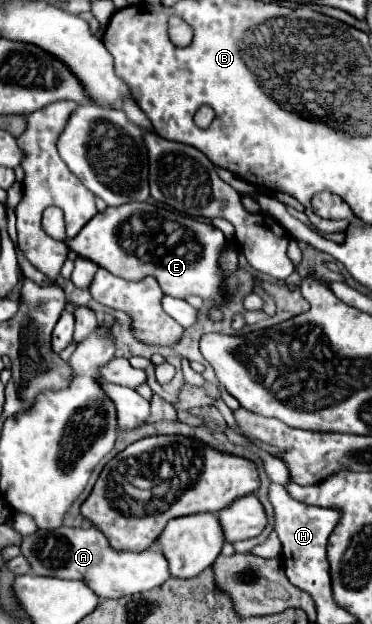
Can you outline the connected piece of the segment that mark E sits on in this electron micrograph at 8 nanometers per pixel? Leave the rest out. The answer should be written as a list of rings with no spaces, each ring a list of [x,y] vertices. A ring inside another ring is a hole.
[[[128,203],[120,207],[106,207],[106,211],[96,213],[74,239],[66,237],[64,215],[56,206],[44,210],[41,224],[46,234],[57,240],[65,240],[68,249],[84,259],[94,261],[98,267],[108,269],[116,277],[122,277],[126,281],[142,281],[144,277],[152,275],[156,277],[156,281],[160,281],[160,287],[166,295],[180,299],[184,299],[186,295],[198,295],[212,301],[222,299],[224,277],[220,275],[218,257],[224,249],[226,239],[224,233],[218,231],[212,223],[202,223],[178,211],[160,209],[150,203]],[[132,213],[140,217],[140,235],[136,231],[136,235],[130,235],[128,243],[122,243],[120,225],[128,221]]]

